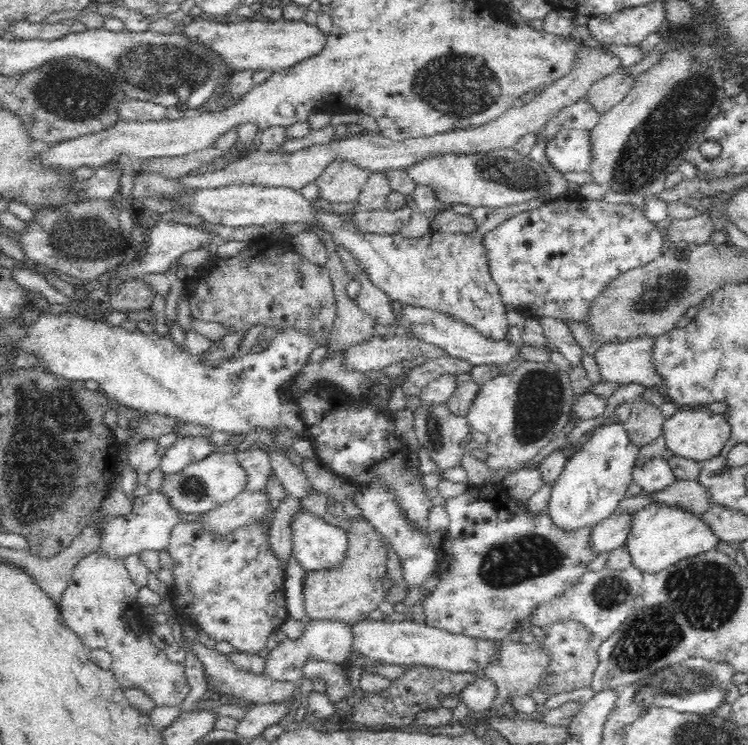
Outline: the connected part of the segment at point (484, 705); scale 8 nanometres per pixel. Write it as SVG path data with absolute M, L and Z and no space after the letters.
M488 677L474 679L459 695L471 714L492 712L492 704L498 698L498 685Z

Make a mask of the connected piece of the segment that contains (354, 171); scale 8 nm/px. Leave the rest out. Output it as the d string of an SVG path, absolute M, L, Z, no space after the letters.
M336 158L315 181L324 200L349 203L357 200L371 173L352 160Z

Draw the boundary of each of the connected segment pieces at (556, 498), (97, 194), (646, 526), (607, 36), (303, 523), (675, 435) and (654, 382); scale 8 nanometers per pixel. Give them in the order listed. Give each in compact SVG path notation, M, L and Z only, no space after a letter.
M622 423L603 424L597 428L592 437L576 448L567 460L557 482L552 487L549 514L552 523L564 533L574 533L583 529L596 529L606 518L618 512L620 502L628 495L628 486L633 480L633 468L642 445L634 443Z
M114 164L108 168L100 167L95 170L91 178L78 180L78 192L85 192L88 198L112 199L120 190L122 176L124 176L124 170L120 168L120 164Z
M652 503L636 512L633 530L626 546L632 553L635 568L642 573L654 573L687 557L716 550L720 541L702 515L686 511L677 505Z
M654 1L641 7L634 7L624 11L614 13L613 15L599 15L590 18L588 28L591 36L602 44L610 45L639 45L649 35L658 33L658 30L664 26L667 21L668 9L666 1Z
M303 512L293 523L295 540L292 553L300 560L301 566L307 572L329 572L342 569L350 554L348 532L342 527L330 526L321 517Z
M679 407L663 426L663 436L667 448L672 454L683 456L699 462L718 456L732 436L732 425L724 414L716 414L712 410Z
M642 335L625 341L606 343L594 358L599 366L600 376L612 383L628 385L638 383L644 388L659 388L664 384L662 374L658 373L656 363L654 363L654 346L656 346L656 335Z

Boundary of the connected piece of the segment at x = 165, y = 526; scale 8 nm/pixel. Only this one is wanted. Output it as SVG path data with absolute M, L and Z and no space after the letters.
M152 492L136 497L128 515L109 521L103 527L103 546L98 553L109 558L126 558L144 550L156 552L167 549L172 530L181 522L182 512L173 506L173 501L163 492Z

